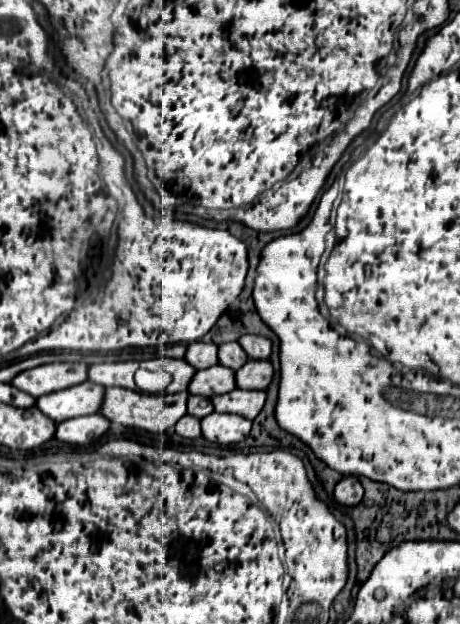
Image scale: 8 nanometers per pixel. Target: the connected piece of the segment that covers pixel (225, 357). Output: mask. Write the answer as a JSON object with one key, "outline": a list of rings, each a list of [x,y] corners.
{"outline":[[[224,343],[218,349],[220,349],[220,353],[218,353],[220,365],[224,365],[228,369],[236,371],[236,369],[240,369],[248,361],[248,355],[244,353],[244,349],[238,343]]]}

